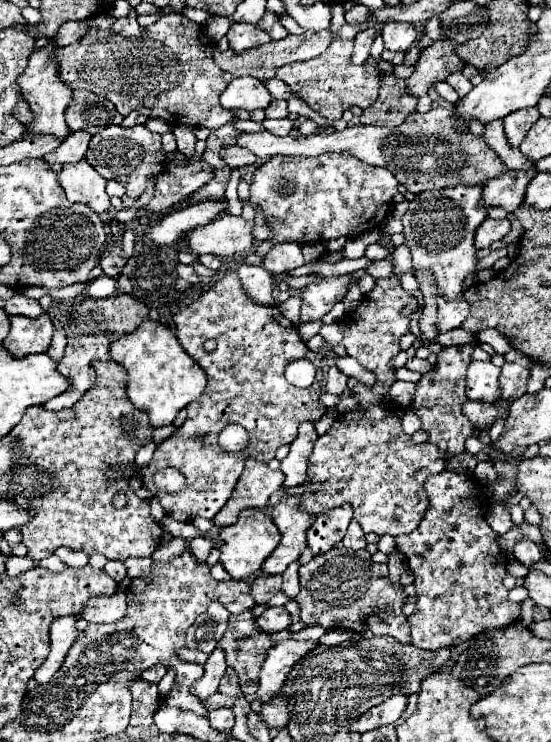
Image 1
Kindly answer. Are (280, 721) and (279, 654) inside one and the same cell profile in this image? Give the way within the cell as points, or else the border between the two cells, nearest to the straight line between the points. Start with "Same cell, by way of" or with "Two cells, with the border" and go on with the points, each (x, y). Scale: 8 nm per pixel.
Two cells, with the border (263, 704), (270, 703), (270, 701), (272, 701), (272, 699), (276, 697), (276, 695), (279, 695), (280, 693)

